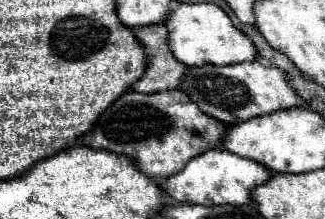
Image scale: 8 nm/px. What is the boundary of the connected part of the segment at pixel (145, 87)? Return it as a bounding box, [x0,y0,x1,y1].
[133,25,185,93]

